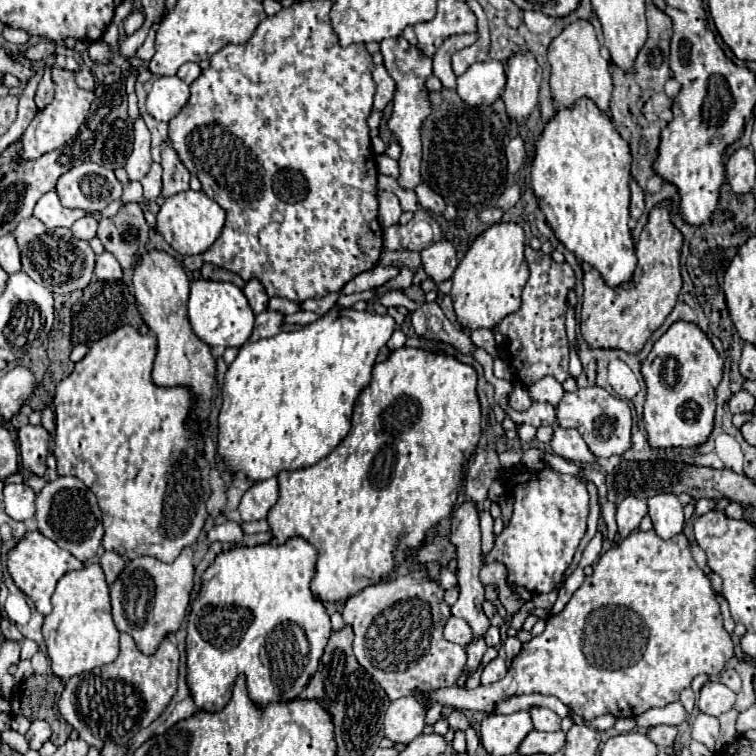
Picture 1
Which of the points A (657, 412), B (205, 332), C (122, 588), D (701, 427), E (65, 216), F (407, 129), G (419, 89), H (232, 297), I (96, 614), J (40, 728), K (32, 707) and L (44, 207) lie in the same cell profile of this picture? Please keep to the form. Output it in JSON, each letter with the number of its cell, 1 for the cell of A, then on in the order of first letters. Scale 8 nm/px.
{"A":1,"B":2,"C":3,"D":1,"E":4,"F":5,"G":5,"H":2,"I":6,"J":7,"K":8,"L":4}

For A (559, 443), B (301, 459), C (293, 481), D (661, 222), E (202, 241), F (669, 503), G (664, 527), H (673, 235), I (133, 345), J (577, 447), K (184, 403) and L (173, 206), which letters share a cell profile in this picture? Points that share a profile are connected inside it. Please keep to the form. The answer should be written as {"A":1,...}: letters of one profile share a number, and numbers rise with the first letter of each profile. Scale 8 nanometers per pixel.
{"A":1,"B":2,"C":3,"D":4,"E":5,"F":6,"G":6,"H":4,"I":7,"J":1,"K":7,"L":5}

